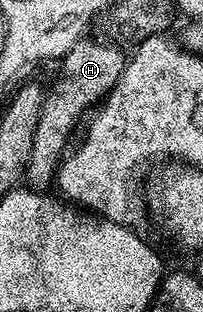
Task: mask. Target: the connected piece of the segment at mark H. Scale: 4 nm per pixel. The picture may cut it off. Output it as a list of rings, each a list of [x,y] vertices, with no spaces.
[[[82,39],[75,43],[75,47],[71,47],[71,51],[60,58],[61,78],[53,86],[48,86],[39,123],[35,123],[35,141],[31,143],[29,166],[25,168],[25,175],[28,184],[38,191],[48,190],[48,185],[54,184],[58,166],[70,148],[79,126],[86,120],[90,110],[105,100],[105,96],[115,87],[115,83],[121,78],[121,72],[125,70],[127,53],[121,50],[124,48],[120,44],[109,39],[89,40]]]

